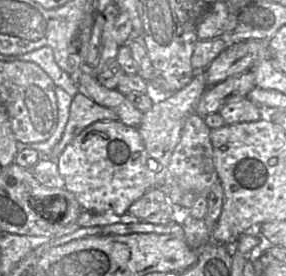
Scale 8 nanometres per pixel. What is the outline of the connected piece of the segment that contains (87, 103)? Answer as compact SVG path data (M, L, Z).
M82 92L77 93L73 97L69 119L60 141L53 147L50 155L43 157L57 159L66 145L78 136L86 127L96 121L116 119L118 119L118 117L112 109L96 103Z

